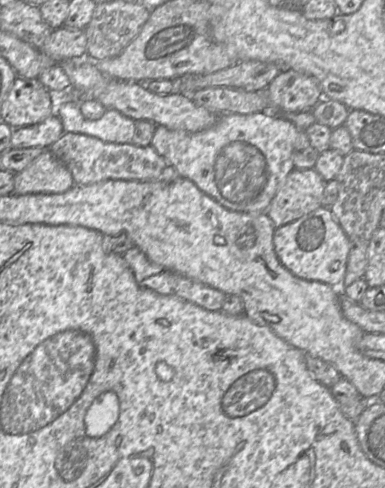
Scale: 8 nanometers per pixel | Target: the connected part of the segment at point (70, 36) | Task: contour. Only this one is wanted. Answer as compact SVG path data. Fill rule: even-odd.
M63 25L53 30L38 49L57 63L64 59L87 55L86 46L84 29L70 29Z

